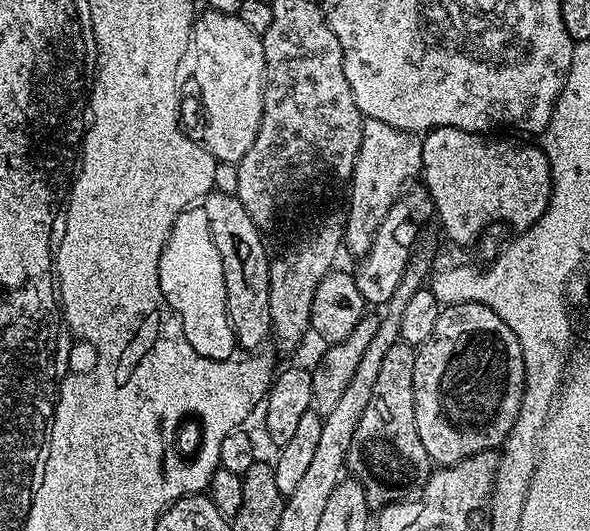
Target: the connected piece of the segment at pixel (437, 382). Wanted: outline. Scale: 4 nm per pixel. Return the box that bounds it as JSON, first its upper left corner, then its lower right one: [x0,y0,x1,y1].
[414,301,524,468]

